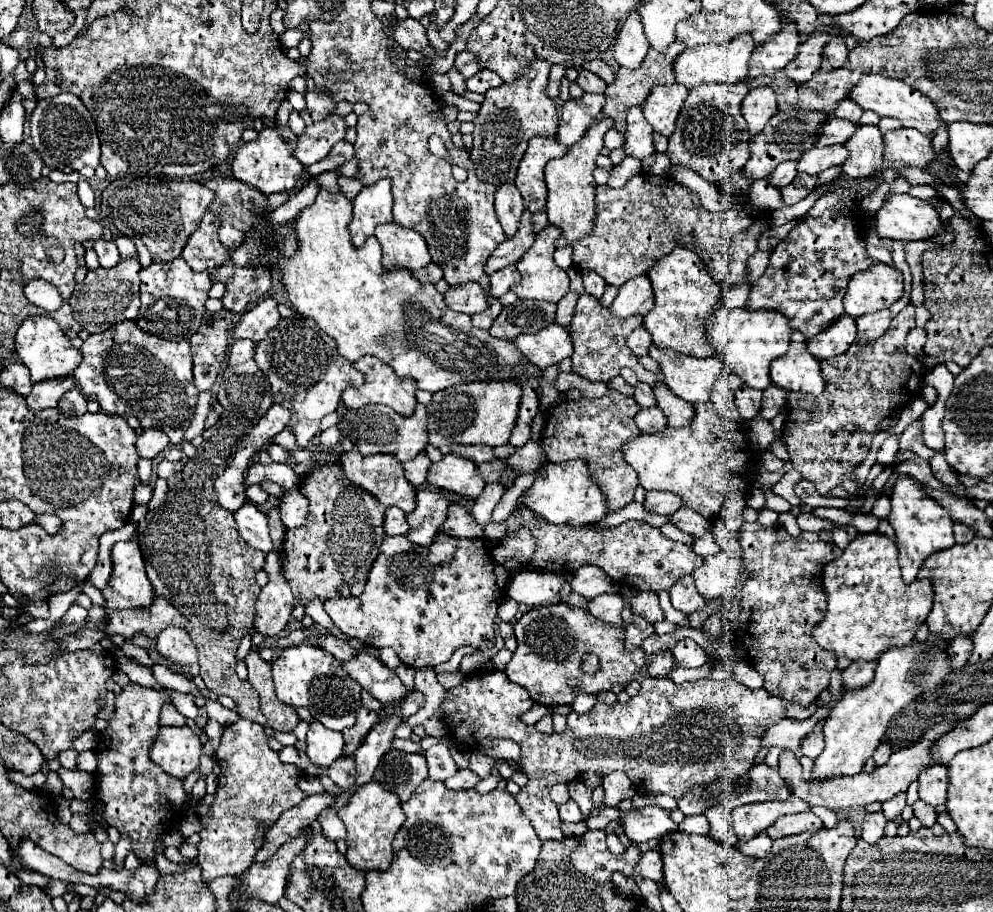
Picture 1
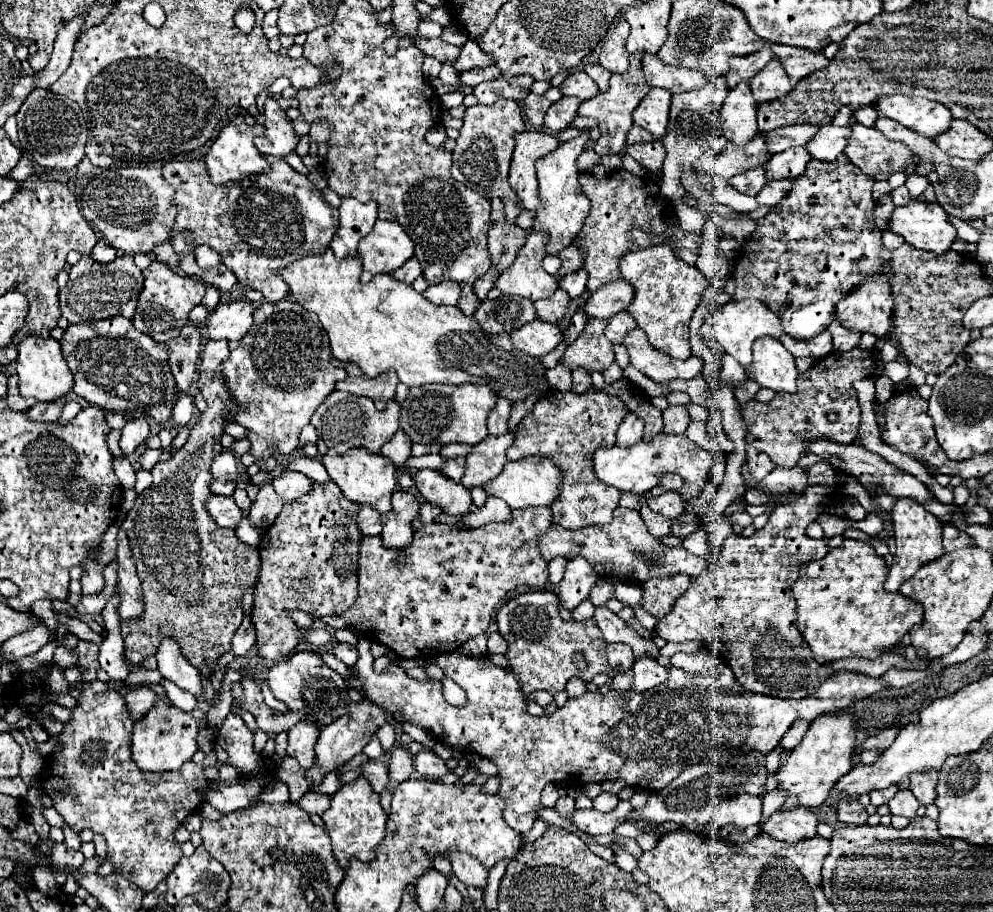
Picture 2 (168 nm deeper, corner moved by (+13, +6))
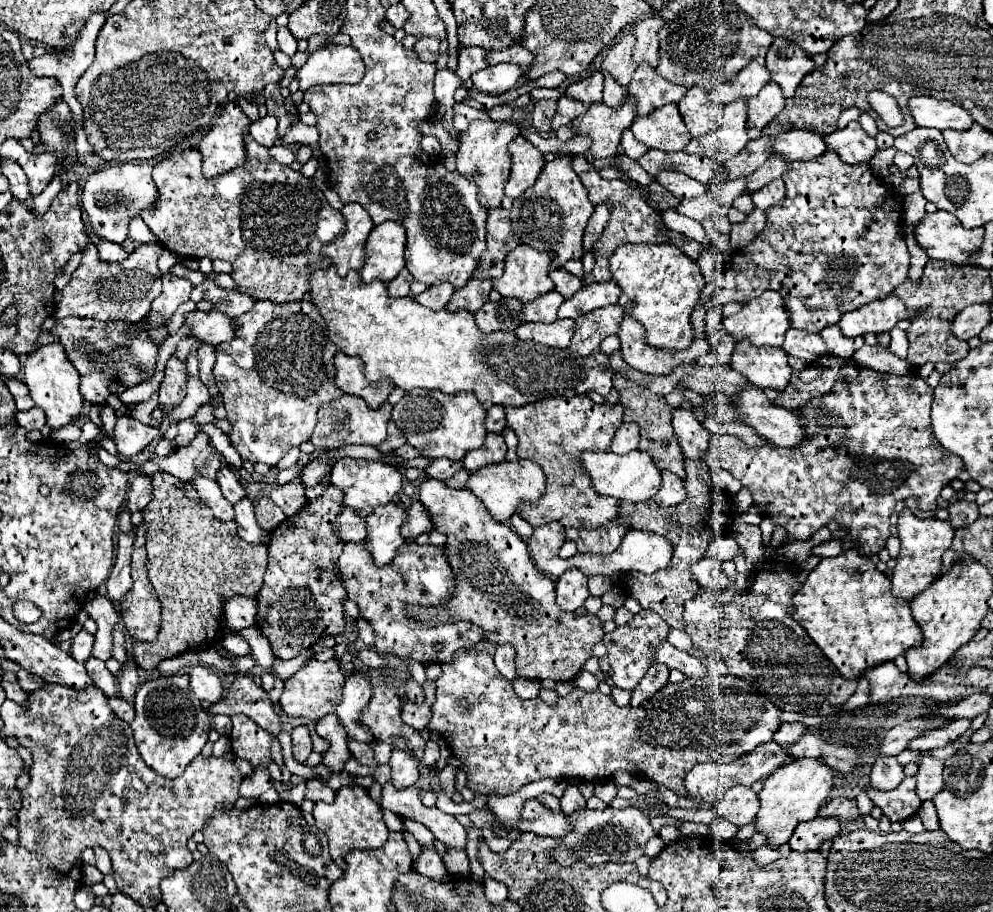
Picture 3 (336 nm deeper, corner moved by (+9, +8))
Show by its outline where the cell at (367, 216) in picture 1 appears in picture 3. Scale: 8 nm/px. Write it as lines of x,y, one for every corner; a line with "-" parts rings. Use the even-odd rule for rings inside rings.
345,204
341,210
345,218
345,230
331,244
325,244
321,256
331,258
337,274
345,278
349,270
359,270
365,262
365,242
373,228
367,210
359,204

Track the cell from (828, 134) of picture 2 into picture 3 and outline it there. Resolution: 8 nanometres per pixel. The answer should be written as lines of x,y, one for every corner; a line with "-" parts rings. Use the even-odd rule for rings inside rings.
789,130
773,138
771,150
773,154
781,154
789,160
813,160
821,156
827,146
821,134
813,134
809,130

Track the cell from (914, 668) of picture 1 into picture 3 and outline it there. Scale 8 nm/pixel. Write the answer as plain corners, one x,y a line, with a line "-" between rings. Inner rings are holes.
797,758
781,768
777,768
763,784
759,792
761,808
755,818
755,830
765,834
769,848
779,848
781,844
789,842
797,822
807,822
817,816
817,810
825,804
833,786
833,770
825,766
821,760
813,758

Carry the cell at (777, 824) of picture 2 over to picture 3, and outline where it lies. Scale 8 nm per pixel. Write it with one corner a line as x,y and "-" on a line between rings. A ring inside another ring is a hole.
813,818
811,822
801,822
797,830
793,832
789,846
795,852
809,852
809,850
819,850
823,842
833,840
835,836
841,834
841,822
837,818

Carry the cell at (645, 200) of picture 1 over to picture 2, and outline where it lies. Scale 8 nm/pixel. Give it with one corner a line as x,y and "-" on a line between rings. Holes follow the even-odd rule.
621,168
615,176
607,176
601,180
591,174
581,174
579,184
585,196
591,200
591,214
573,244
583,254
583,268
589,272
587,288
591,294
603,284
621,278
619,260
623,254
631,250
641,250
645,246
669,244
679,260
695,266
703,242
703,232
695,234
683,230
679,224
665,224
665,210
669,200
661,196
661,190
655,182
647,184
645,178
633,176
631,172

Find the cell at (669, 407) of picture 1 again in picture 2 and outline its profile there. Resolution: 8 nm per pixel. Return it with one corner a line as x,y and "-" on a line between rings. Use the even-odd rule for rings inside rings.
669,406
665,412
663,412
663,422
665,422
665,428
663,432
667,434
683,434
691,422
691,416
687,412
687,406

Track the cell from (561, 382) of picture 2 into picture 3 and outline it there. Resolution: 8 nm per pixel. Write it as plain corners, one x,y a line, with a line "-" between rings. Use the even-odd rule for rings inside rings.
619,304
601,310
591,310
589,314
581,314
581,318
575,320
575,334
569,350
581,356
591,354
603,338
617,334
623,316
625,310

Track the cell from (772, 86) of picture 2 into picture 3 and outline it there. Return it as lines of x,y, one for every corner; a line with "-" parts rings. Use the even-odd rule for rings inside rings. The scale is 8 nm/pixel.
773,82
765,84
761,92
747,102
747,126
749,128
765,128
785,106
785,98
781,88

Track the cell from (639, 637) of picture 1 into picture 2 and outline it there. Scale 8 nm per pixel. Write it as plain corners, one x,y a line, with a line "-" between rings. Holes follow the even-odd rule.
623,642
609,644
607,646
607,660
609,660
611,668
617,672
629,670
633,666
633,650
629,648
629,644
623,644

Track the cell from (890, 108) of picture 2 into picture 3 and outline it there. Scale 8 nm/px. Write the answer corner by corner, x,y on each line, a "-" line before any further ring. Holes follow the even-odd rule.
917,96
909,100
909,112
917,126
937,128
937,130
969,130
975,120
959,104
949,100
937,100
933,96

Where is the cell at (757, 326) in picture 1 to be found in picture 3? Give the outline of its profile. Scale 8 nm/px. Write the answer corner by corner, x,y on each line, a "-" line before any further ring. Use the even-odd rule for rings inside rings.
763,292
723,322
735,340
749,338
755,346
781,346
785,332
791,328
785,300
777,292

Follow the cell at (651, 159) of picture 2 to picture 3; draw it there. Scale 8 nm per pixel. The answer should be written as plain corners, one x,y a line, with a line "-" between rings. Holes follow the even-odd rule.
661,172
657,176
657,182
661,182
673,196
679,200
691,200
707,192
707,186
681,174
681,172

